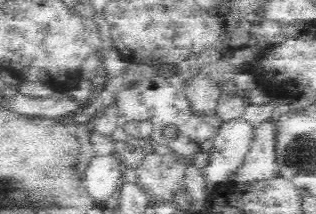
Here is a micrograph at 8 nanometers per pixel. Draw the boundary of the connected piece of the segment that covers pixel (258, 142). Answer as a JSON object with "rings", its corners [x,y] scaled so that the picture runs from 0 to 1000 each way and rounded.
{"rings":[[[867,565],[832,570],[804,598],[801,664],[769,766],[725,832],[722,855],[788,860],[883,832],[886,785],[877,766],[867,678]]]}

